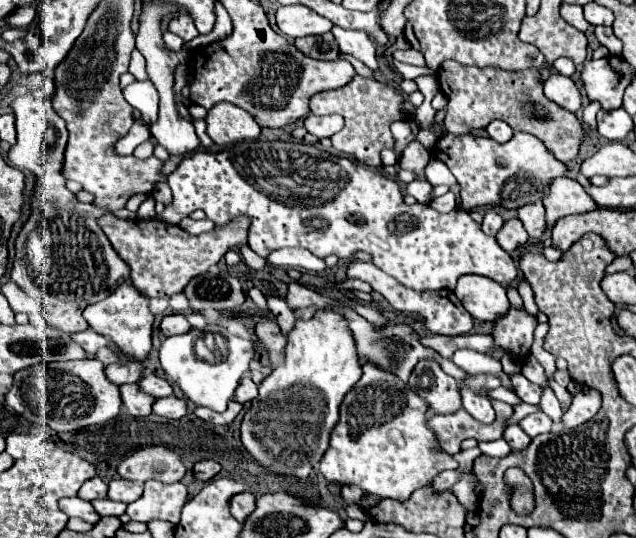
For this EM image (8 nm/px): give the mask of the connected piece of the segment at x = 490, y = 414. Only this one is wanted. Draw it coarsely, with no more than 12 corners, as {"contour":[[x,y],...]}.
{"contour":[[491,375],[461,379],[463,407],[481,423],[495,411],[489,391],[501,383]]}

